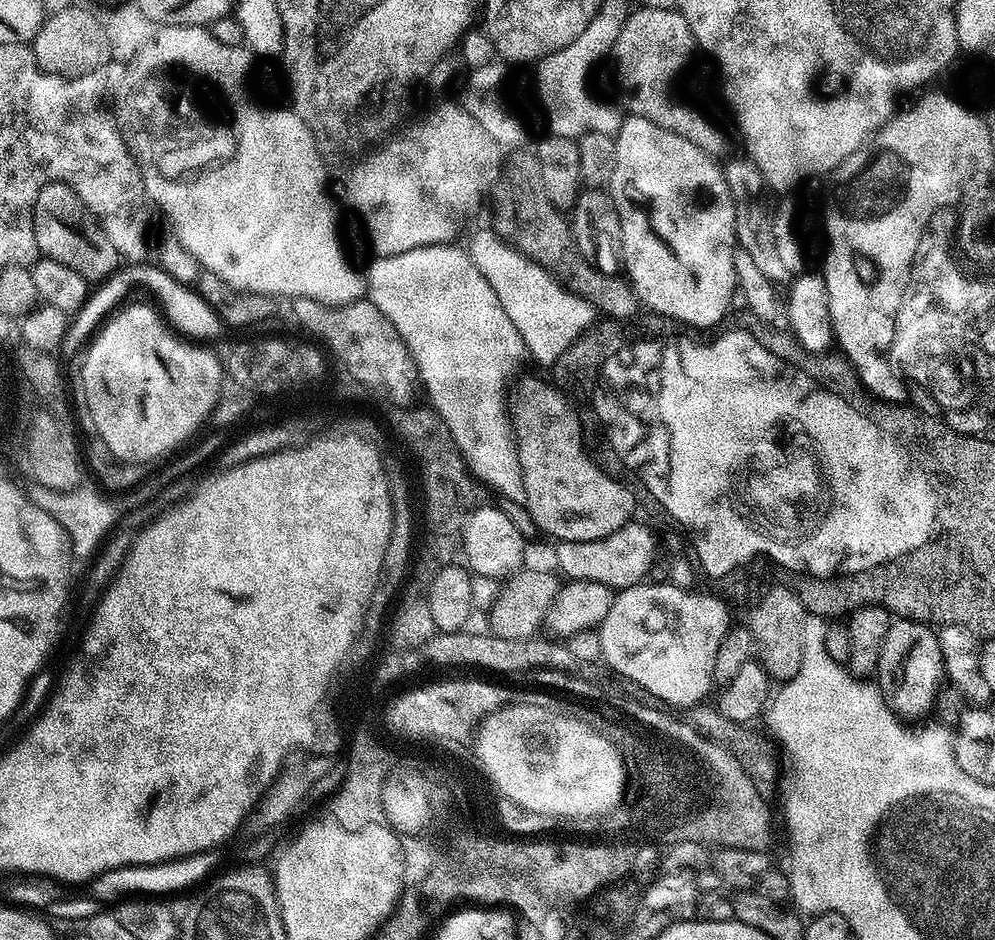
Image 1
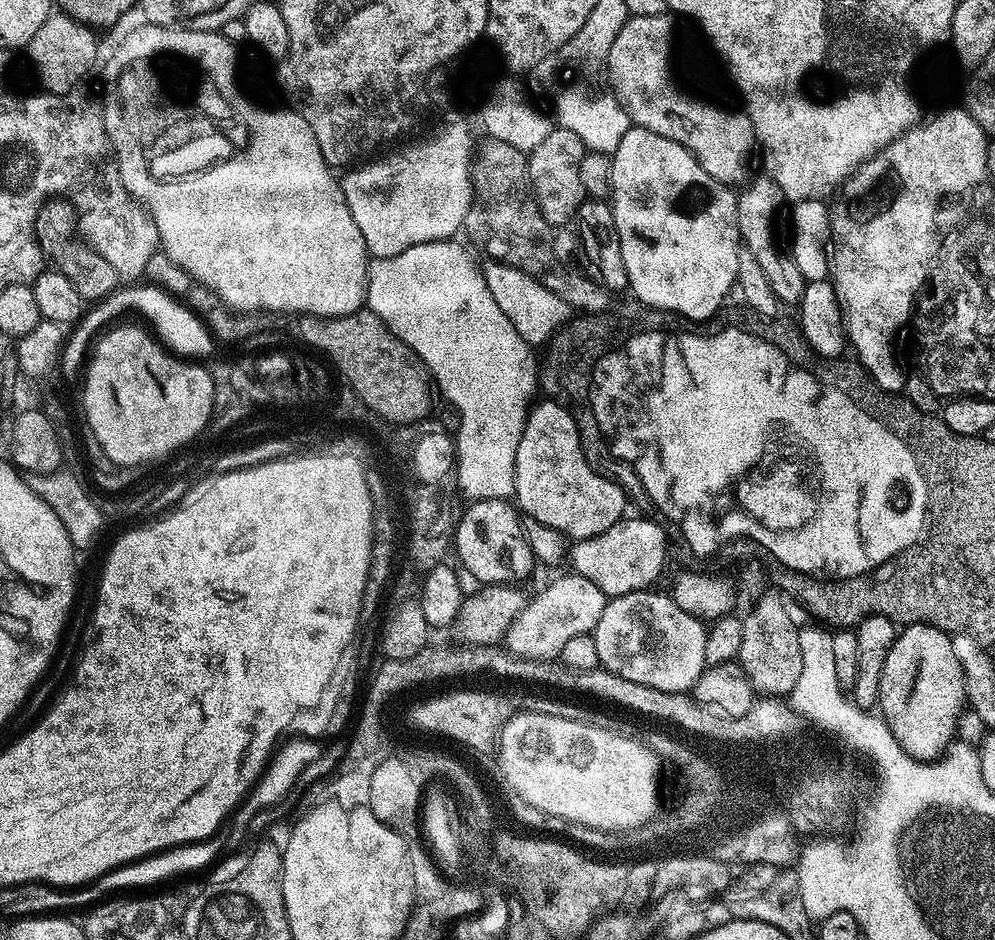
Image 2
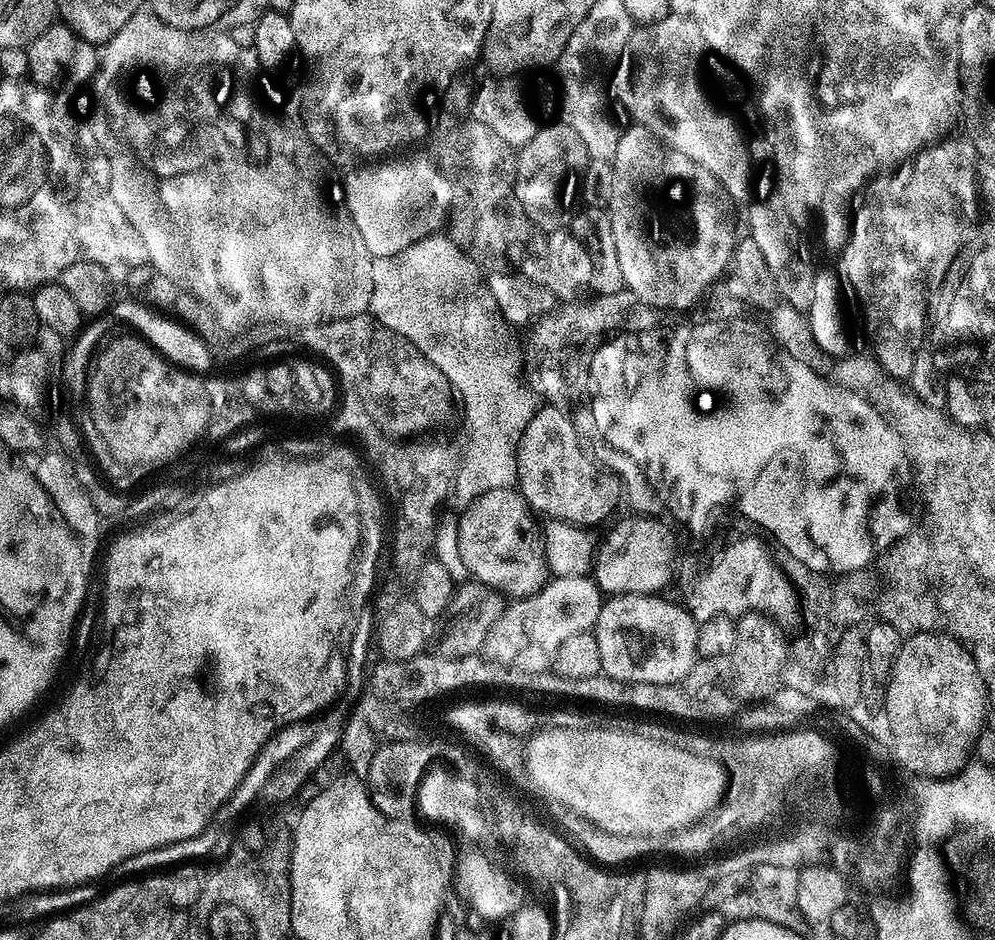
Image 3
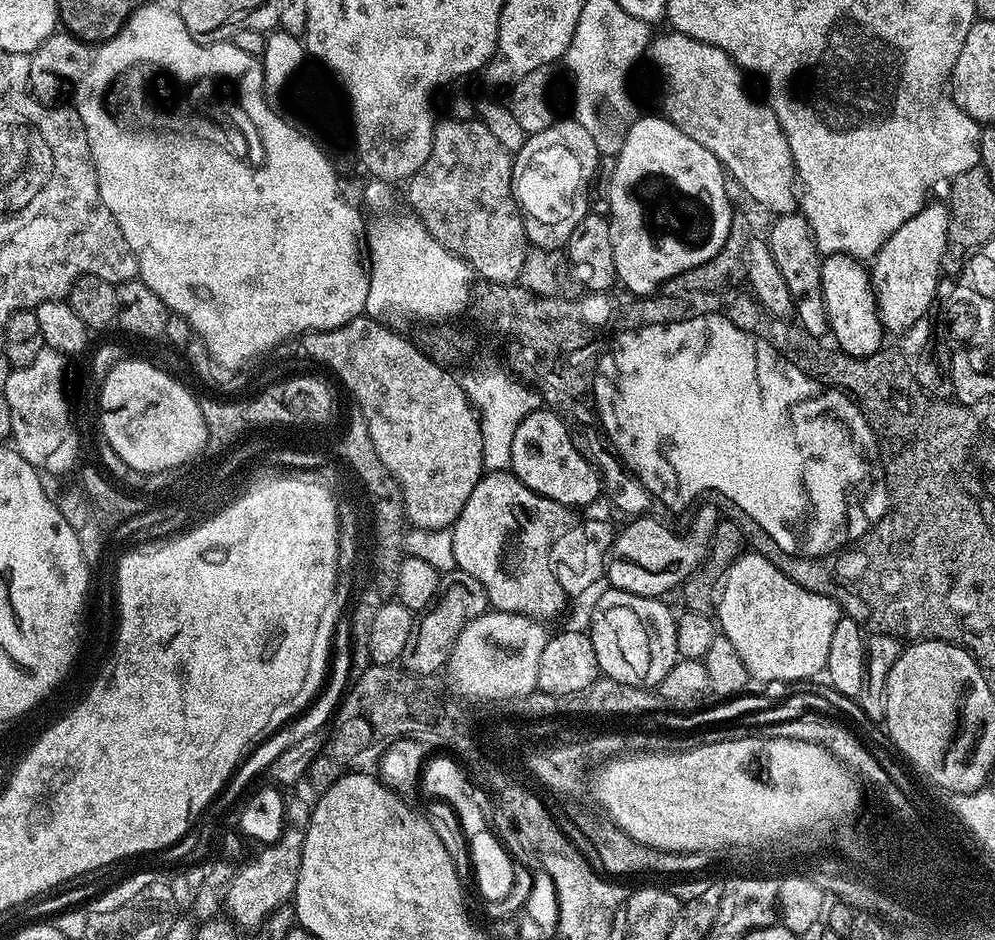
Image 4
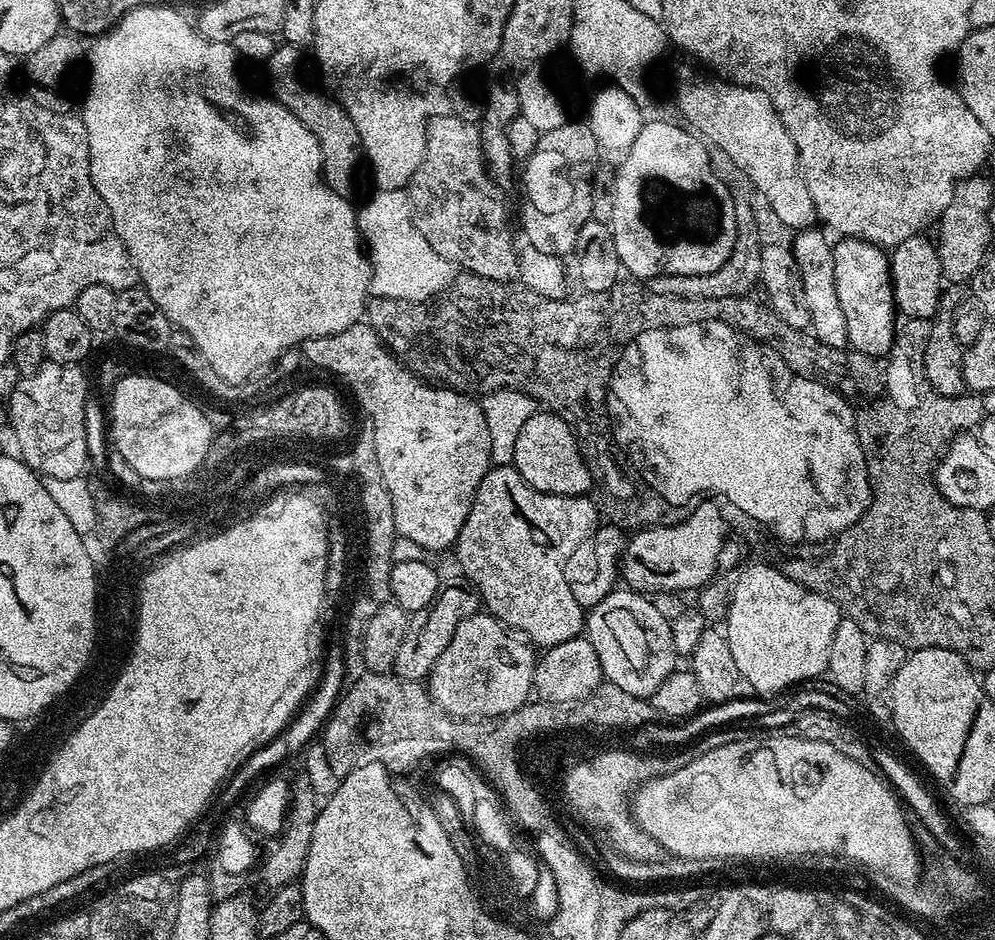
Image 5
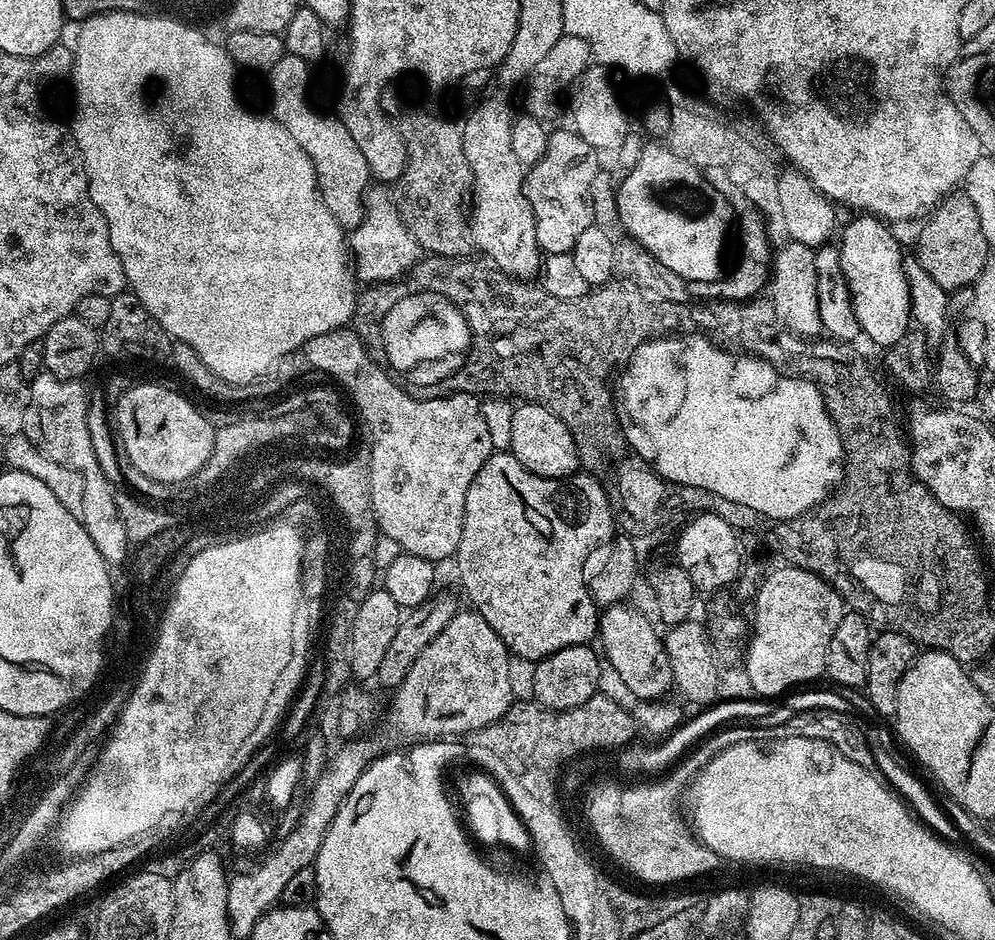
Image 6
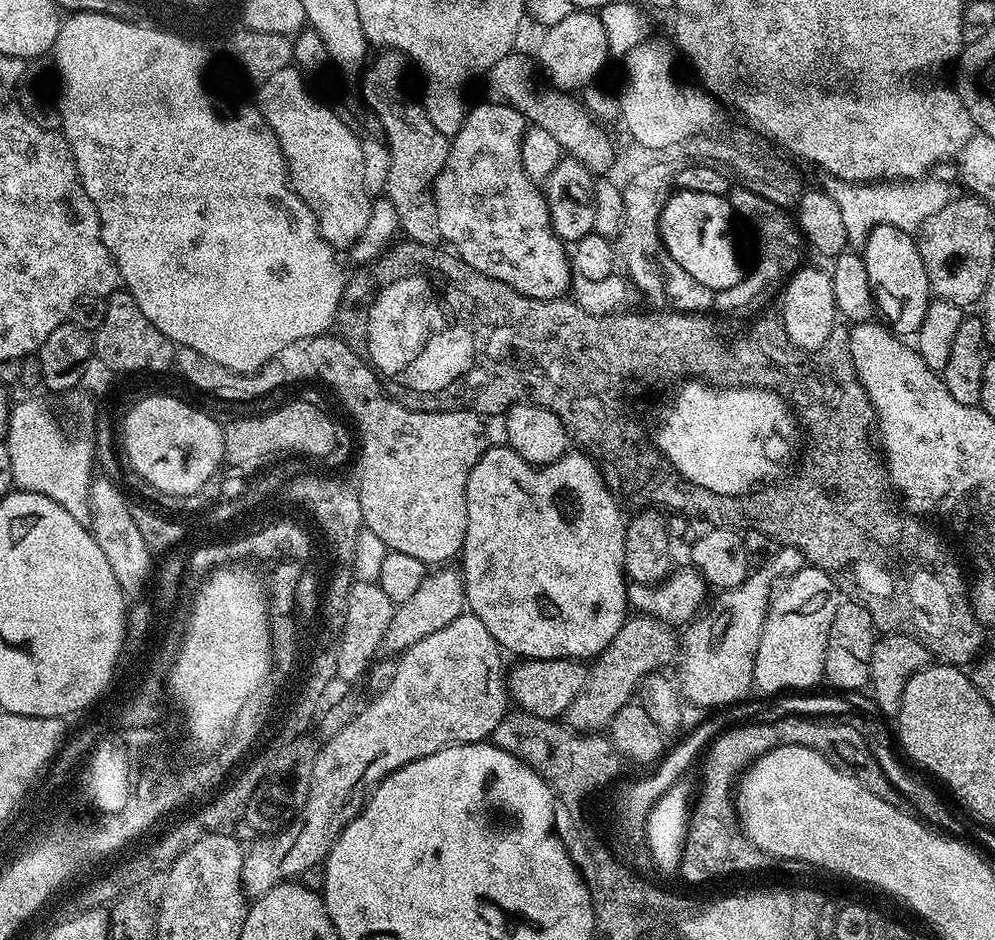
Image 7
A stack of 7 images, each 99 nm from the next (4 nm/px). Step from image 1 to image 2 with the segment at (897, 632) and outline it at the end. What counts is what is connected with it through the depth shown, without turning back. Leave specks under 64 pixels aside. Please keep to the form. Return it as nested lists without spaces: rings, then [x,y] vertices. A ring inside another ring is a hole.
[[[929,624],[901,627],[894,646],[890,646],[890,654],[886,654],[886,666],[882,666],[878,712],[902,750],[916,760],[931,762],[940,759],[957,739],[960,714],[965,708],[964,672],[954,654],[952,636]]]

